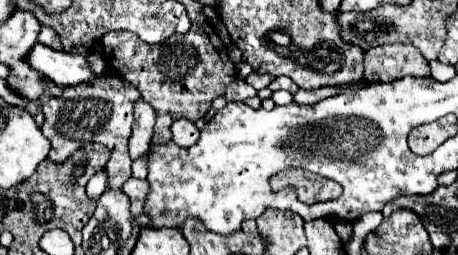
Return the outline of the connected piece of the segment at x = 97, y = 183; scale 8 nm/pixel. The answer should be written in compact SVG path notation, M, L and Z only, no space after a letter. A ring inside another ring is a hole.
M101 169L97 175L93 175L87 183L87 193L91 197L101 197L101 193L107 189L107 181L105 181L105 169Z

